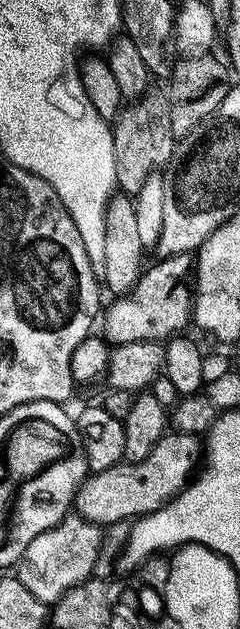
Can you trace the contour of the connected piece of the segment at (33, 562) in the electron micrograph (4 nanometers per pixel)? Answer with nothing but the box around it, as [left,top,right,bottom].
[18,517,104,605]

